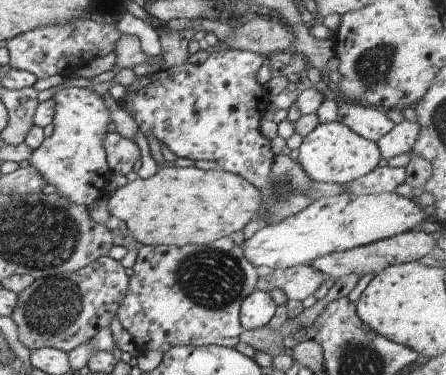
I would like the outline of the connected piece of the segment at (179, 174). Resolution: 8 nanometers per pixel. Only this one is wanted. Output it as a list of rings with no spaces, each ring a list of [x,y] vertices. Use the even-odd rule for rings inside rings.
[[[167,166],[159,169],[151,178],[138,177],[125,186],[116,188],[108,194],[107,208],[111,215],[127,224],[127,228],[132,232],[131,236],[137,240],[138,248],[143,245],[182,247],[204,245],[229,237],[253,220],[261,203],[262,192],[241,175],[219,168],[203,170],[193,166],[184,168]]]

